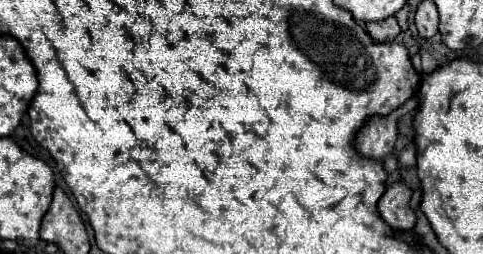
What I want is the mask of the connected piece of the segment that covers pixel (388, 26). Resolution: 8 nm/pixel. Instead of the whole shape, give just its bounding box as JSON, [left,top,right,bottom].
[365,17,401,43]

